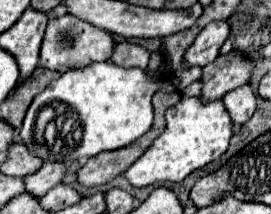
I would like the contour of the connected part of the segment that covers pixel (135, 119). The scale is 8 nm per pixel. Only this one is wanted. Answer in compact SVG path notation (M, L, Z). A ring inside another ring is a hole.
M96 62L84 70L68 70L58 80L52 80L44 92L40 92L30 104L20 136L30 154L44 162L84 162L98 156L100 152L118 150L152 126L152 96L162 84L150 82L146 72L140 68L122 68L112 62ZM54 104L58 108L58 118L54 118L44 132L44 140L34 140L34 122L44 106Z

